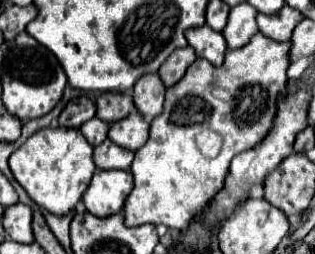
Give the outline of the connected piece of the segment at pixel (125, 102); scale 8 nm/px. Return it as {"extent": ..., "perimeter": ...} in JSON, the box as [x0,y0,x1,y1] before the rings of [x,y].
{"extent":[97,93,135,125],"perimeter":[[[103,93],[97,99],[97,117],[109,125],[125,119],[133,109],[135,105],[129,93]]]}

